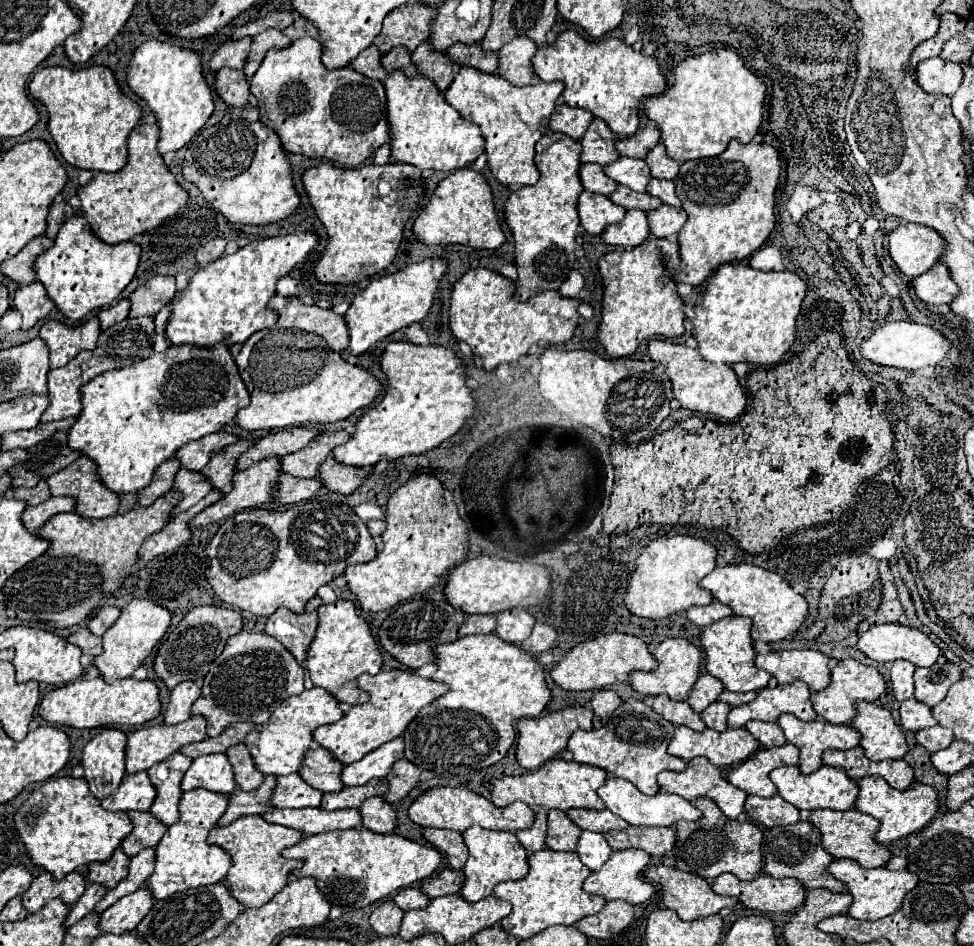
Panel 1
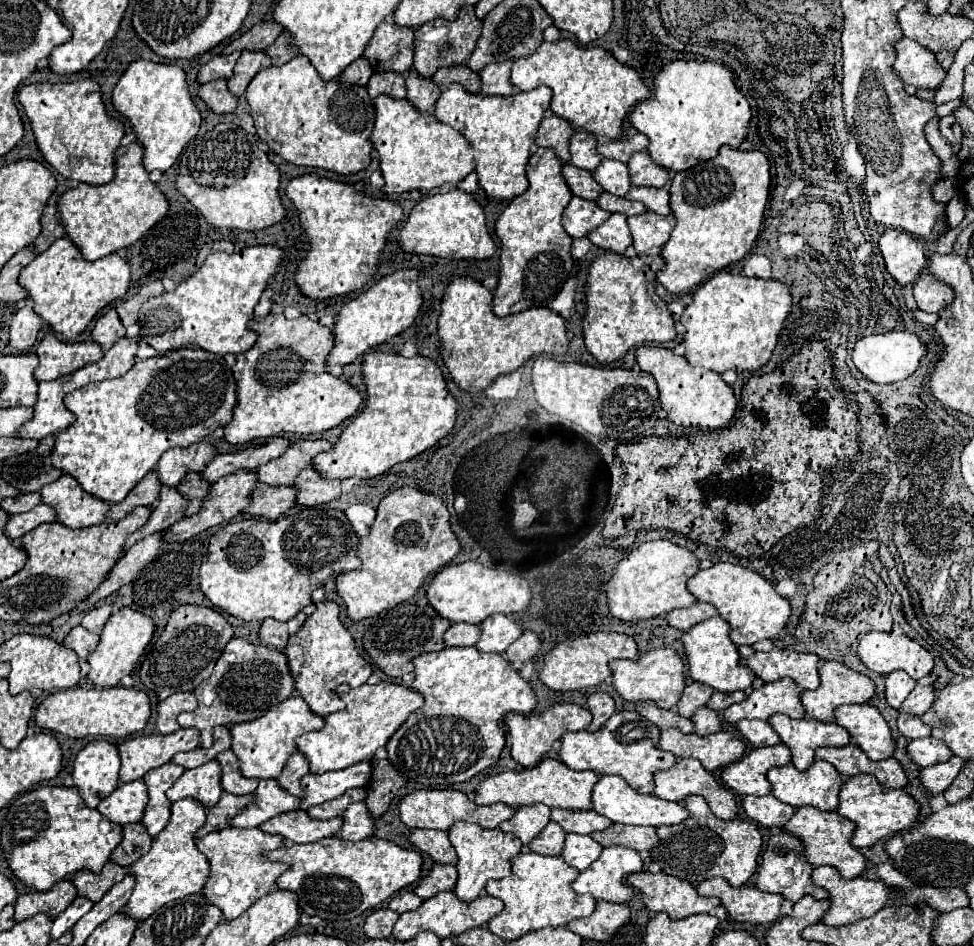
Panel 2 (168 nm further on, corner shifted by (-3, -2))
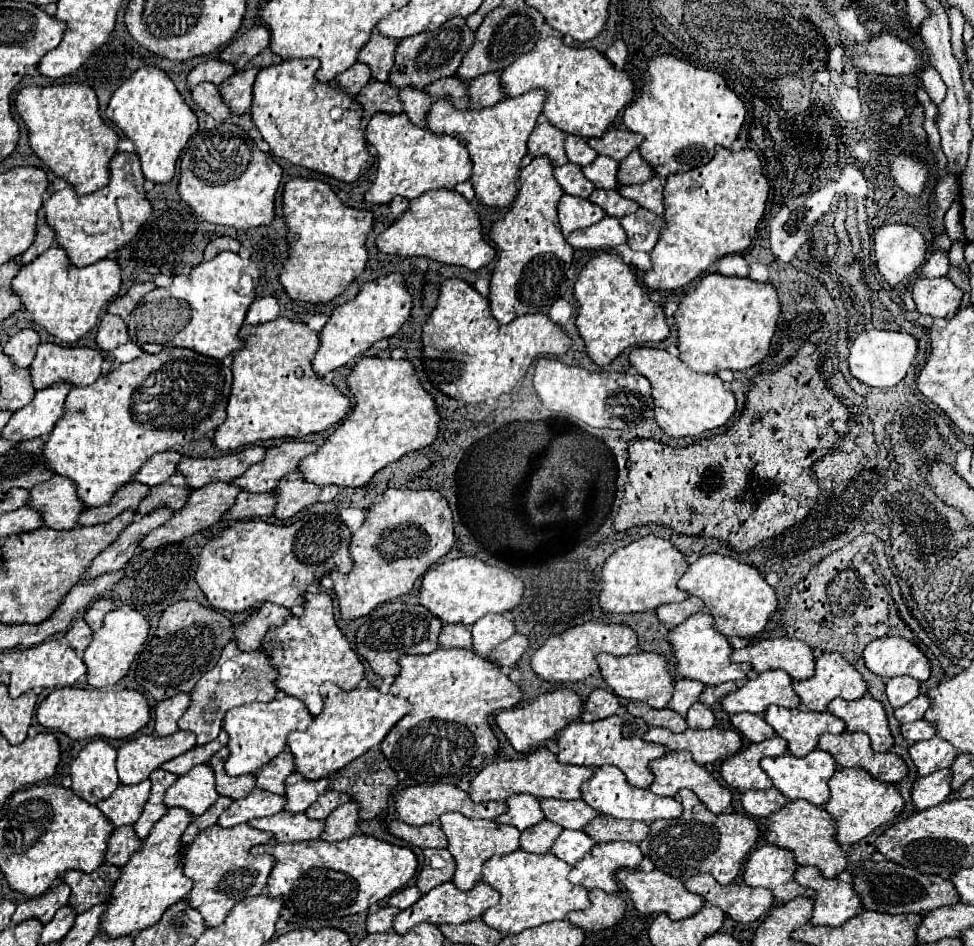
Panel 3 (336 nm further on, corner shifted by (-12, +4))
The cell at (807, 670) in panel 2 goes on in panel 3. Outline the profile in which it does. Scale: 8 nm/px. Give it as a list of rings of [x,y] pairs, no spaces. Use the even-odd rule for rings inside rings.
[[[766,638],[730,654],[732,662],[748,662],[754,672],[782,668],[792,680],[814,676],[812,648],[796,638]]]

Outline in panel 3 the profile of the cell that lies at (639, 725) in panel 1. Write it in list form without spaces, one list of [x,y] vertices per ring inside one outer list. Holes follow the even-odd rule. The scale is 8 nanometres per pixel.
[[[628,712],[614,714],[604,720],[594,722],[574,722],[568,724],[560,736],[558,736],[558,754],[556,758],[562,764],[580,764],[588,768],[598,768],[602,764],[612,764],[620,768],[626,776],[626,780],[636,788],[648,788],[652,784],[652,772],[648,768],[648,762],[654,758],[662,758],[666,754],[666,748],[658,744],[644,744],[642,734],[648,732],[648,724],[642,718],[634,718]]]

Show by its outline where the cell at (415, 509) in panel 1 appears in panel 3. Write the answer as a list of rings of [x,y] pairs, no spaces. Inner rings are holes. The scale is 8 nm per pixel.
[[[388,488],[382,500],[368,508],[364,524],[352,534],[352,570],[348,574],[330,572],[340,616],[344,620],[354,620],[370,614],[378,604],[408,594],[414,582],[450,552],[454,544],[452,528],[452,512],[440,492]]]

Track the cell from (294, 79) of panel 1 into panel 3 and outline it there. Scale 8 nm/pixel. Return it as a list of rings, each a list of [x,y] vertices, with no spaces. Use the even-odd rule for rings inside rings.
[[[296,58],[262,68],[254,82],[250,116],[274,156],[342,182],[354,182],[374,164],[360,128],[362,110],[352,96],[346,96],[334,84],[314,80],[318,66],[318,58]]]

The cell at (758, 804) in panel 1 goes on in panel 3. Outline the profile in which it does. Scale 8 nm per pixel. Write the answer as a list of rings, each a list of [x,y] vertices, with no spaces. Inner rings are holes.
[[[748,790],[742,794],[742,808],[746,814],[754,818],[766,818],[768,814],[776,812],[786,804],[786,798],[776,790]]]

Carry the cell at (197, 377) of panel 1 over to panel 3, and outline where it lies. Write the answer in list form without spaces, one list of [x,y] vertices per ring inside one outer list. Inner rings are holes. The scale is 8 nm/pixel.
[[[164,348],[160,354],[142,354],[140,358],[120,364],[108,374],[100,376],[92,386],[74,386],[66,396],[64,416],[54,424],[46,444],[44,460],[46,468],[70,478],[76,484],[76,494],[86,508],[102,506],[122,484],[130,482],[134,472],[156,452],[176,450],[192,440],[200,440],[208,430],[214,430],[226,418],[226,400],[230,396],[230,384],[220,372],[218,360],[198,356],[184,348]]]

